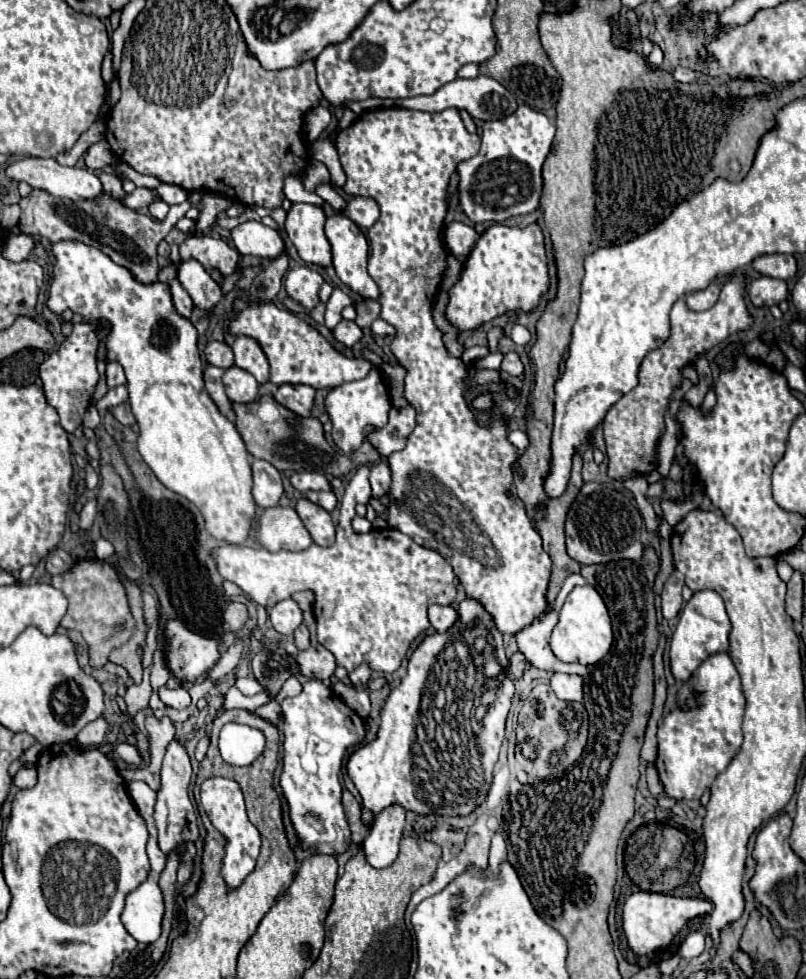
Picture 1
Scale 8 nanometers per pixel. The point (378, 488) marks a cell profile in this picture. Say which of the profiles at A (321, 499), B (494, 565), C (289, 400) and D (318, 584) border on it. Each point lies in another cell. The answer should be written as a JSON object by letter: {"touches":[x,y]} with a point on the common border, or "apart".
{"A":"apart","B":{"touches":[390,477]},"C":"apart","D":{"touches":[369,482]}}

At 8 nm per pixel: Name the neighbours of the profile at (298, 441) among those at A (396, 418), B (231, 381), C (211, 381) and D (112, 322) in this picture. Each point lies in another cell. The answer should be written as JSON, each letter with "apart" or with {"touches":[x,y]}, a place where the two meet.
{"A":{"touches":[373,447]},"B":{"touches":[246,402]},"C":{"touches":[234,412]},"D":{"touches":[243,440]}}

